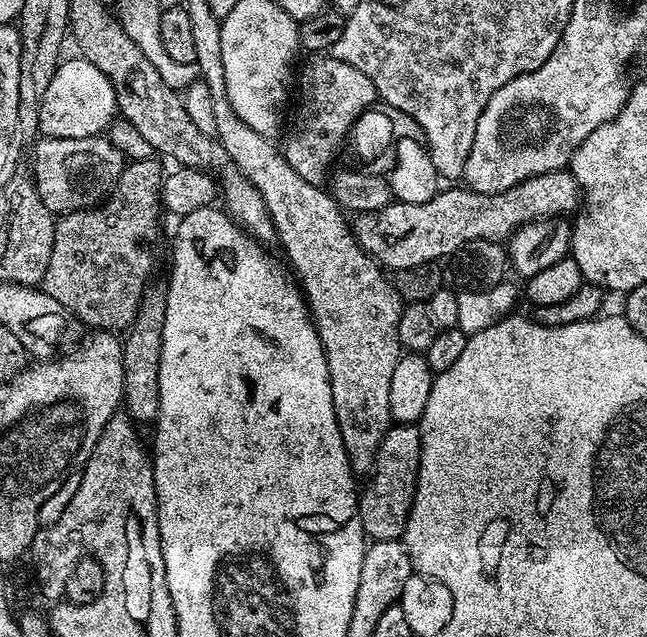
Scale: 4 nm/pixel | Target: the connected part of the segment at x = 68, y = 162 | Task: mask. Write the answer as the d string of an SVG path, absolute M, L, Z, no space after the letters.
M107 135L91 136L90 138L50 138L37 139L32 152L32 169L30 175L36 182L36 189L42 202L53 214L77 212L83 208L97 207L116 187L126 167L126 156L118 146L112 144Z

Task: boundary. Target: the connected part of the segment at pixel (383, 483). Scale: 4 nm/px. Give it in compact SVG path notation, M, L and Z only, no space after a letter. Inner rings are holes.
M393 423L376 451L374 466L367 477L368 485L363 485L358 496L358 507L365 537L369 541L394 540L399 541L406 530L406 522L410 518L410 506L414 502L416 493L416 479L418 478L418 466L420 465L420 430L415 423Z

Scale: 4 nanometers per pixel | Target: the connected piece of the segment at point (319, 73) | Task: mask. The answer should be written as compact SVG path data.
M320 54L304 69L298 72L298 88L300 84L300 105L296 108L296 121L288 141L282 144L286 162L302 174L312 184L323 181L324 171L332 164L332 159L345 147L348 131L352 124L367 108L377 103L376 87L362 70L354 70L346 62L334 58L330 54Z

